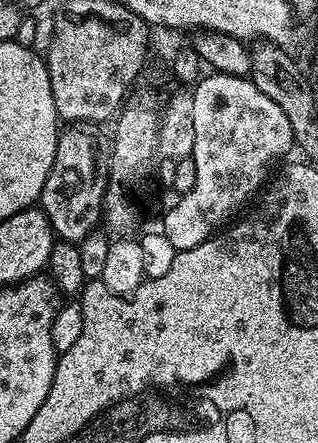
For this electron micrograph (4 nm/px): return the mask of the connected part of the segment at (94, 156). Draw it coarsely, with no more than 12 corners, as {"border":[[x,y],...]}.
{"border":[[60,127],[39,209],[79,244],[103,214],[111,146]]}

